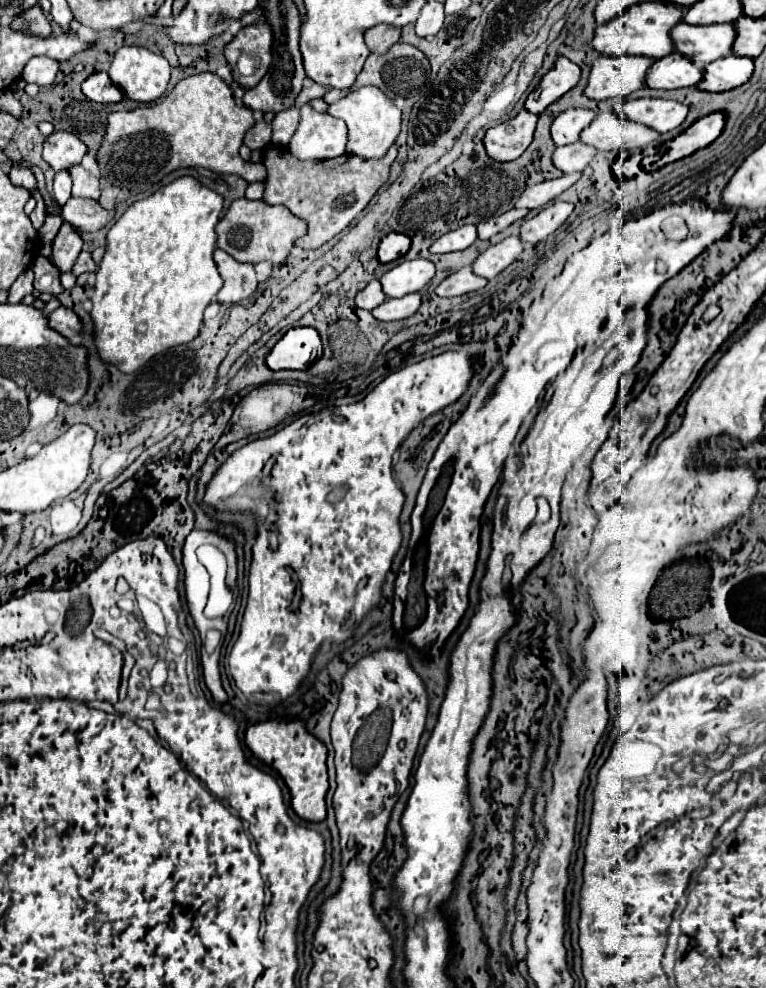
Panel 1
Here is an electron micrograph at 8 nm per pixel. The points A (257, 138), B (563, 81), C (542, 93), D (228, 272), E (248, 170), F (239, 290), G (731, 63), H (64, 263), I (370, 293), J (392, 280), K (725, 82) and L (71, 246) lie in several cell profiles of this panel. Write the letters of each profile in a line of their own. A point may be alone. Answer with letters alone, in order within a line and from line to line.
A
B C
D F
E
G K
H L
I
J

